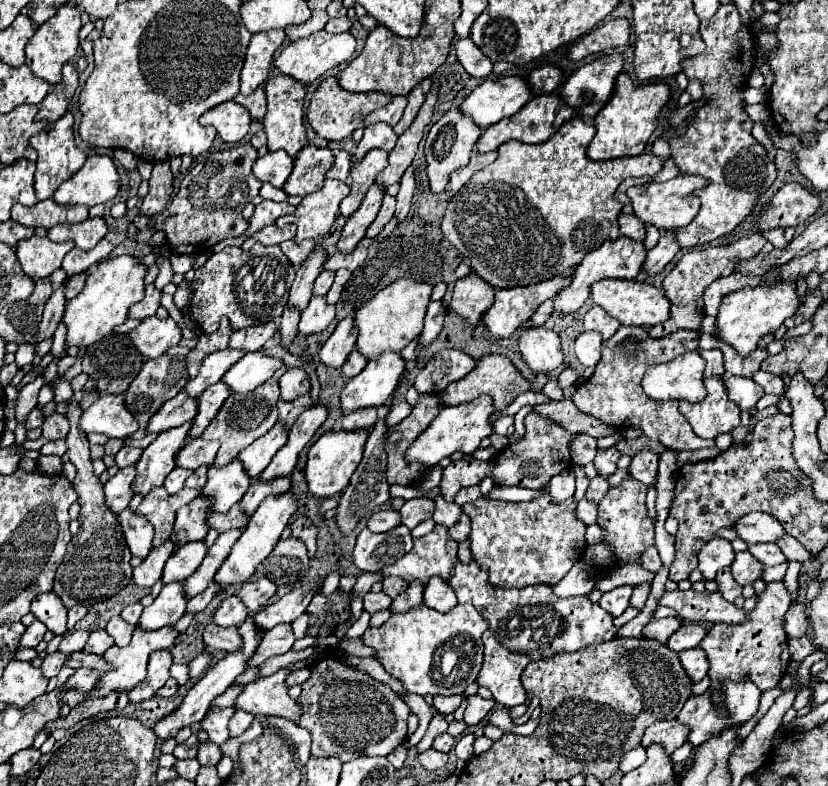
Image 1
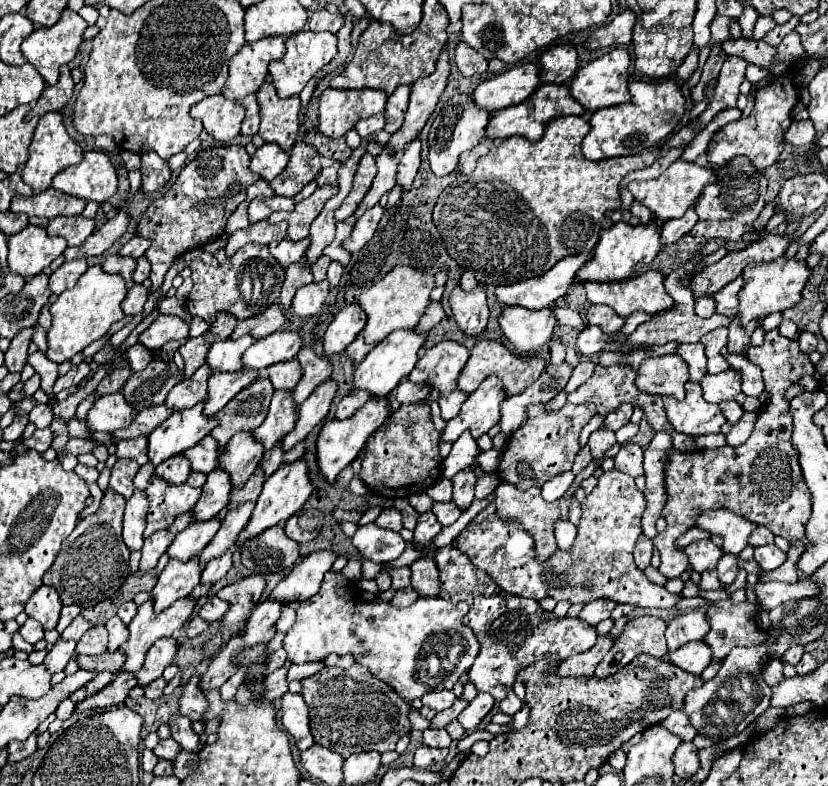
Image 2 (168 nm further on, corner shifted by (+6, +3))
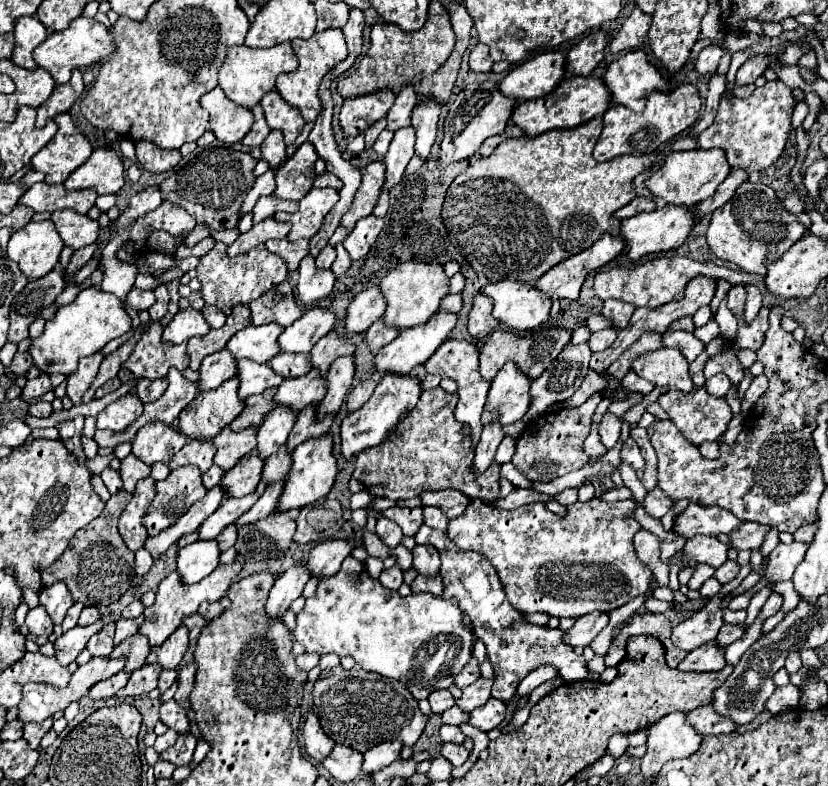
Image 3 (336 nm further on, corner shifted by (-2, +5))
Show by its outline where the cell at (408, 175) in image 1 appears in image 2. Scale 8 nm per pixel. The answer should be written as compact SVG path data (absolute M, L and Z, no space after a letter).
M415 138L405 146L405 150L401 154L397 184L405 186L405 190L409 190L409 186L411 186L411 182L419 170L419 164L421 164L421 140Z

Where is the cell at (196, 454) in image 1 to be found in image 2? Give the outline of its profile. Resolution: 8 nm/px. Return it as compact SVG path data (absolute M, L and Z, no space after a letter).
M205 436L201 442L197 442L197 446L185 450L185 456L189 458L191 468L195 472L209 474L219 466L221 450L219 450L219 444L213 436Z

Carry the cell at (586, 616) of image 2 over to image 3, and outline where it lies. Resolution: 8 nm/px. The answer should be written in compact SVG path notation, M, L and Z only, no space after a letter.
M591 612L589 616L577 618L575 626L565 632L565 642L573 648L585 648L591 644L591 640L609 624L607 612Z

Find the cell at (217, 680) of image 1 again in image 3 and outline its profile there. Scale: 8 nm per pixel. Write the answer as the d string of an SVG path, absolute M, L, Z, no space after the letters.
M293 566L287 572L283 572L271 592L269 592L269 600L265 604L267 616L275 618L275 620L283 620L283 614L289 610L291 602L297 600L305 588L305 584L309 582L309 572L305 566Z

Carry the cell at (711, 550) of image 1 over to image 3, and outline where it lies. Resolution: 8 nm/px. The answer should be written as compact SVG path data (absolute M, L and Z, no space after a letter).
M693 536L685 542L683 554L699 564L709 564L719 568L727 560L727 546L715 536Z

